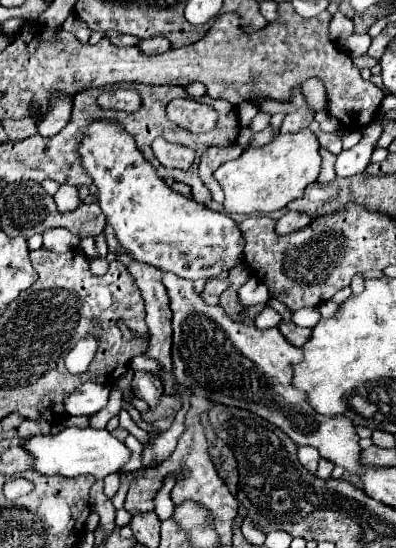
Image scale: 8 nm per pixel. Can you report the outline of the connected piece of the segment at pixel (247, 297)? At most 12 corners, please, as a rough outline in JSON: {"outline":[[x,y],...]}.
{"outline":[[246,281],[238,297],[248,307],[264,305],[270,299],[260,281]]}

